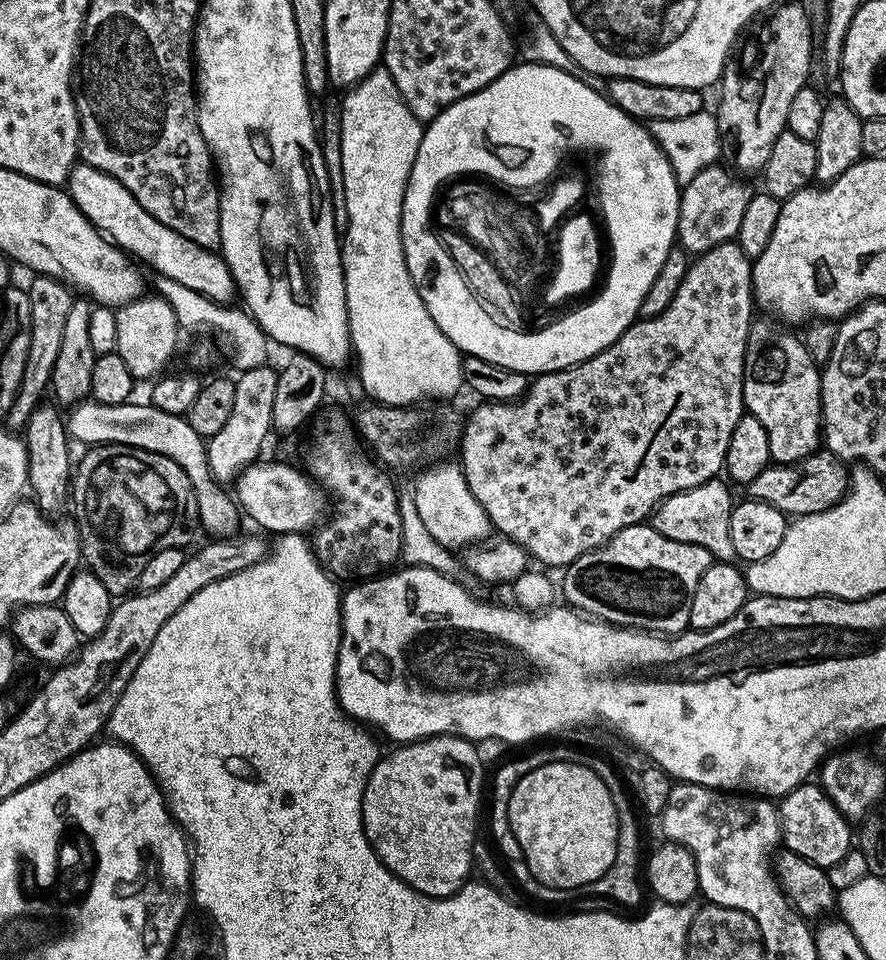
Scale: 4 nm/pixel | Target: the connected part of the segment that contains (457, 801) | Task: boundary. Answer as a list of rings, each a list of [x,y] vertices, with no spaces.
[[[428,736],[424,740],[415,740],[412,744],[393,747],[391,749],[393,752],[389,756],[387,754],[381,755],[376,761],[374,770],[368,776],[366,790],[362,798],[362,822],[364,823],[366,838],[378,854],[380,861],[399,880],[406,882],[424,896],[453,896],[458,889],[464,887],[469,879],[468,871],[470,873],[473,871],[472,845],[477,843],[478,840],[478,836],[476,836],[476,815],[480,812],[480,787],[484,784],[484,764],[480,761],[476,748],[477,745],[473,741],[466,740],[463,736]]]

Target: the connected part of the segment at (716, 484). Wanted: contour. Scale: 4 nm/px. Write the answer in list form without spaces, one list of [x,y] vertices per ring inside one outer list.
[[[723,479],[707,480],[704,484],[694,486],[690,490],[682,490],[656,505],[650,523],[658,534],[666,538],[674,538],[674,542],[690,542],[694,546],[702,546],[710,550],[717,561],[732,562],[737,559],[734,546],[730,542],[730,526],[728,513],[733,507],[732,492]]]

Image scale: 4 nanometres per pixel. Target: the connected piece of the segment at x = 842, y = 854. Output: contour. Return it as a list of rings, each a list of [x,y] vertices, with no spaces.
[[[805,782],[800,784],[790,794],[786,794],[779,801],[778,811],[780,813],[780,831],[782,833],[782,844],[785,849],[825,870],[832,870],[835,864],[840,864],[848,856],[848,851],[854,848],[854,828],[845,816],[834,806],[834,802],[825,794],[824,789],[816,782]]]

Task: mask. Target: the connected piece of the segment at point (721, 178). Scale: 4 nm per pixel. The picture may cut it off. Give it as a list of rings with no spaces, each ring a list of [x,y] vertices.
[[[715,164],[704,167],[693,181],[683,185],[680,193],[677,241],[689,255],[697,256],[714,246],[729,243],[741,228],[742,217],[754,194],[739,175],[729,167]]]

